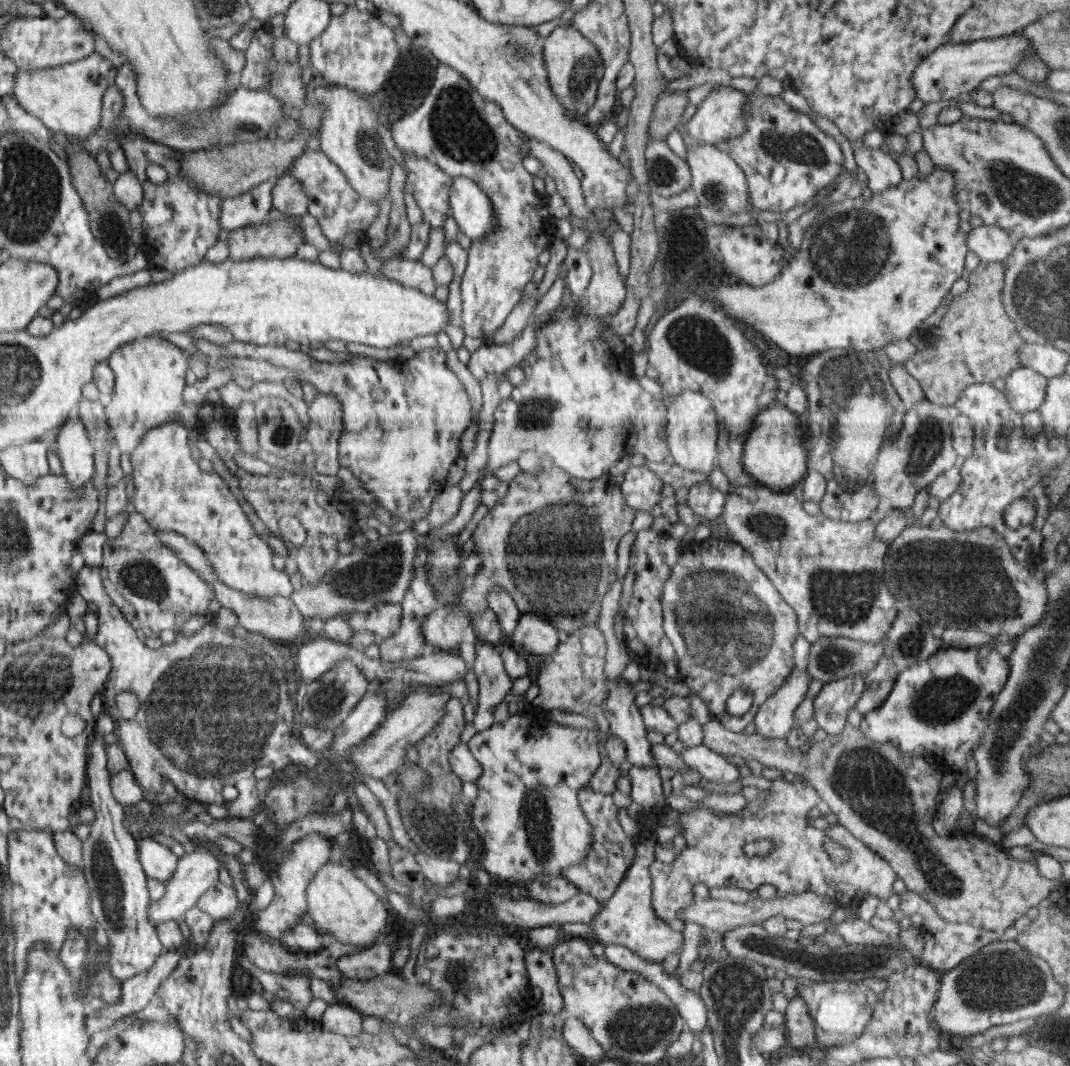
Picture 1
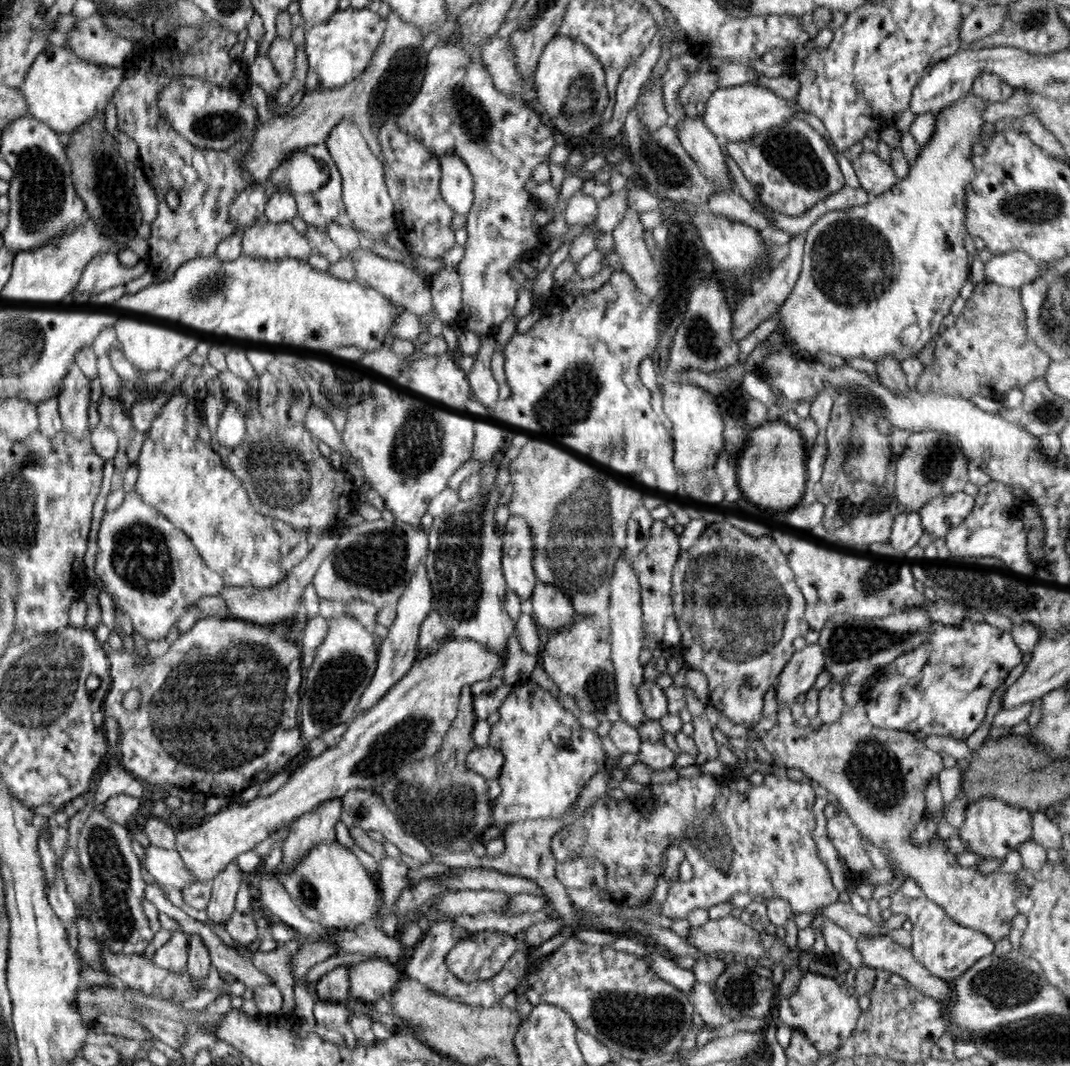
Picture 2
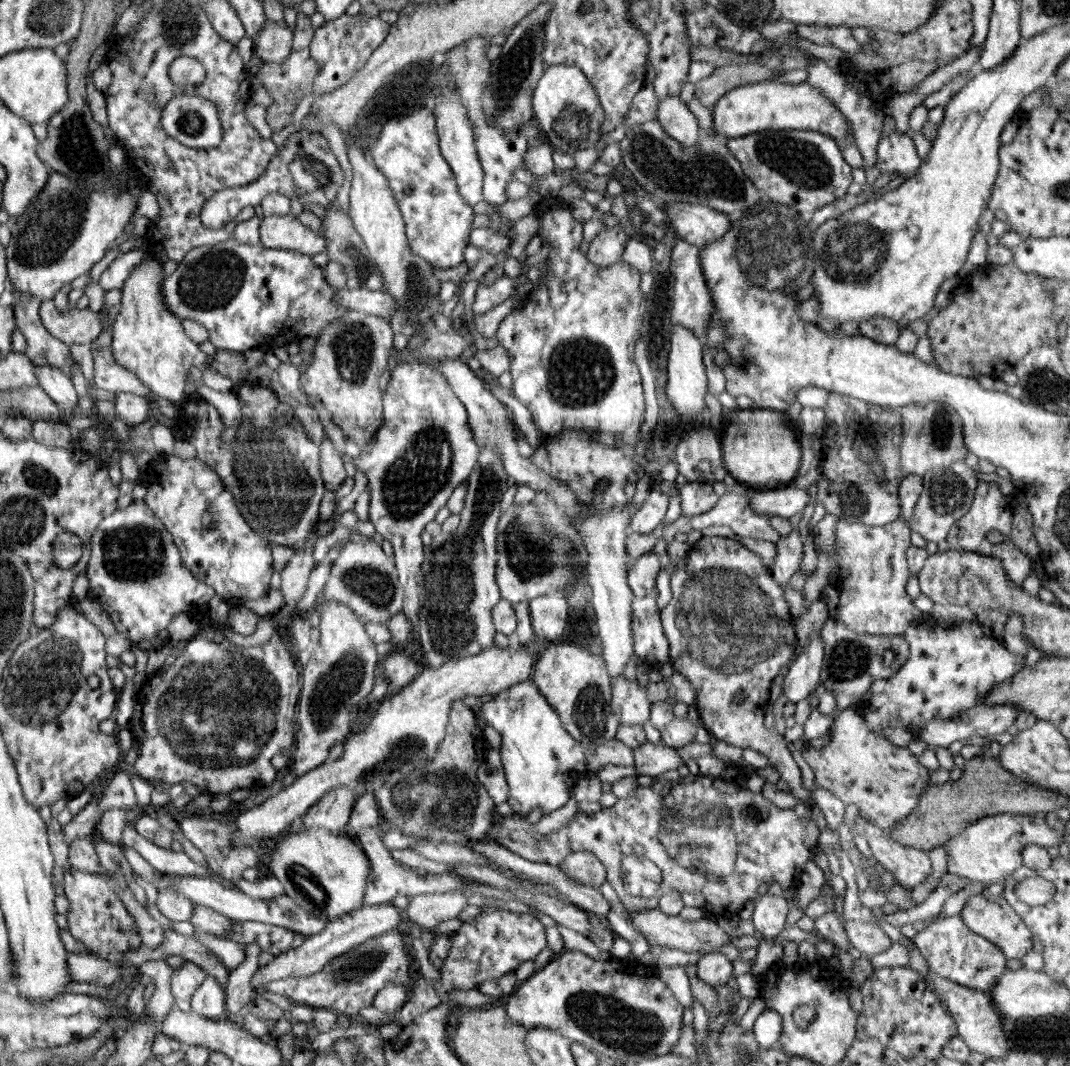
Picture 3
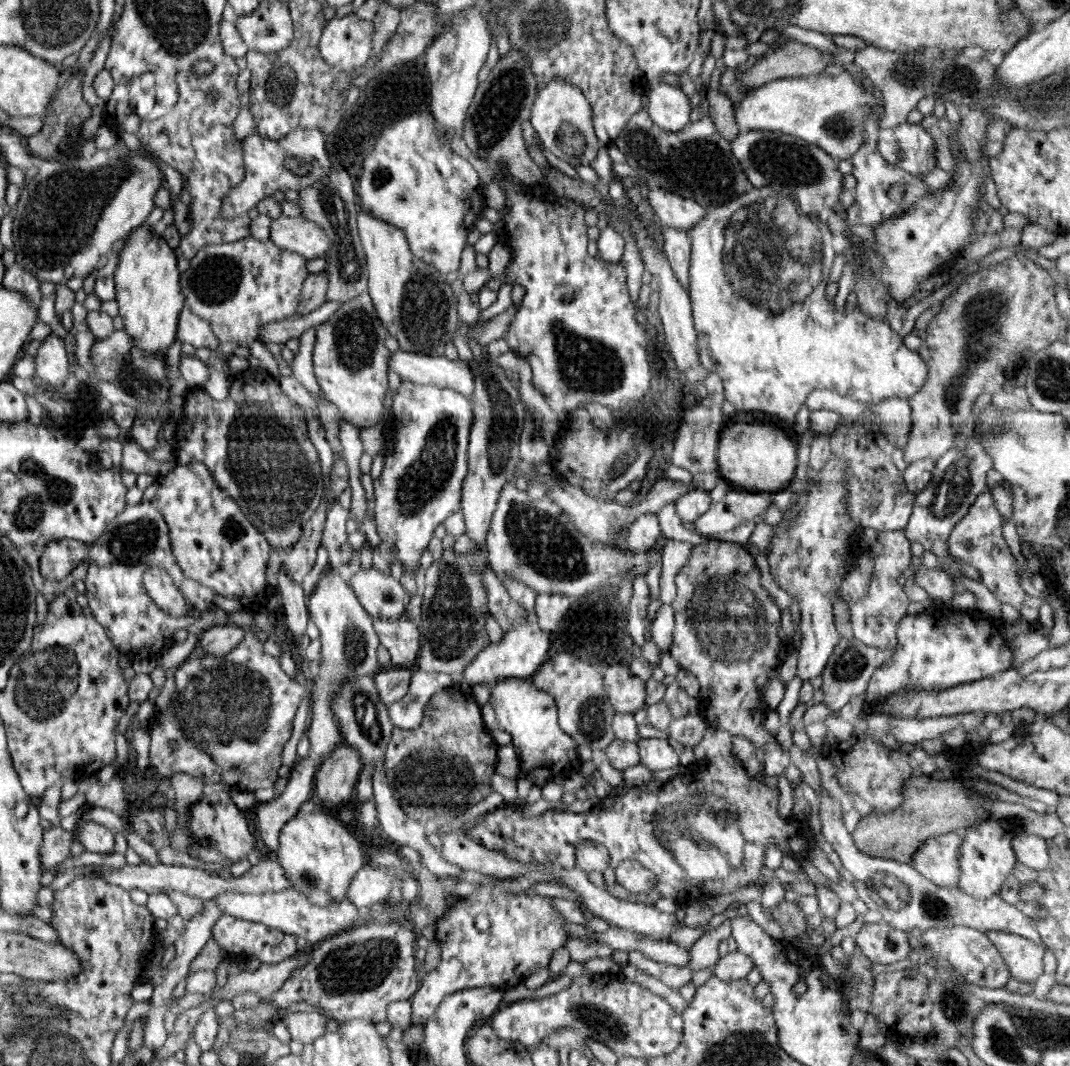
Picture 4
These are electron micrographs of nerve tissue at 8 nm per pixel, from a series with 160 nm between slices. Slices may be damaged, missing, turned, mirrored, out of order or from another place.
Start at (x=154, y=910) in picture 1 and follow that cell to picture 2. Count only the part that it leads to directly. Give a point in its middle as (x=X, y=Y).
(x=411, y=722)

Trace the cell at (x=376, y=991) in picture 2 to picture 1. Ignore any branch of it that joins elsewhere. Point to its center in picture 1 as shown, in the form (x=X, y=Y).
(x=377, y=961)

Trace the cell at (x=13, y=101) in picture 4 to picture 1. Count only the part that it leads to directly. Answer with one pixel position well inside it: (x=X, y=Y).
(x=69, y=99)

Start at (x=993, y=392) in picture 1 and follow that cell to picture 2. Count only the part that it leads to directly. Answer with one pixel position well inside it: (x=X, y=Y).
(x=994, y=528)

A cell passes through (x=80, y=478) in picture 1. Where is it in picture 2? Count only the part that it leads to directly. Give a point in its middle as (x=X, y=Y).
(x=75, y=392)

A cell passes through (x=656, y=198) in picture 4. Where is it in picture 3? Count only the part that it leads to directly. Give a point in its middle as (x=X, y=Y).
(x=700, y=224)

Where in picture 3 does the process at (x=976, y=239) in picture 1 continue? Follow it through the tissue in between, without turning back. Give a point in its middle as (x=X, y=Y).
(x=1055, y=258)

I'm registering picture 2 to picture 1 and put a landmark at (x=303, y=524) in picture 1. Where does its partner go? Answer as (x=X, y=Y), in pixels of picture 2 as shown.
(x=307, y=506)

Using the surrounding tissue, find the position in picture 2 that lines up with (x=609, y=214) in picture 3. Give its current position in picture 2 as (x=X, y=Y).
(x=613, y=213)

